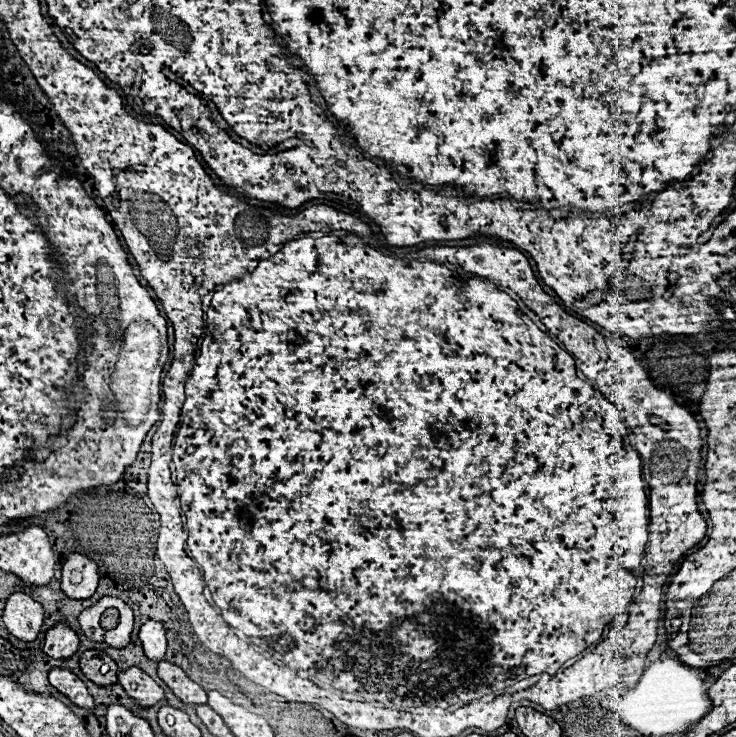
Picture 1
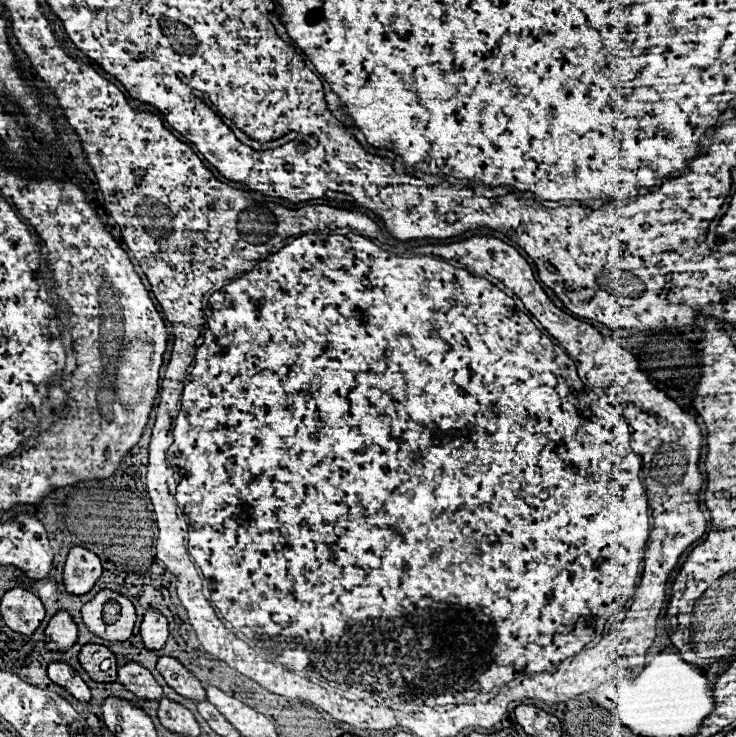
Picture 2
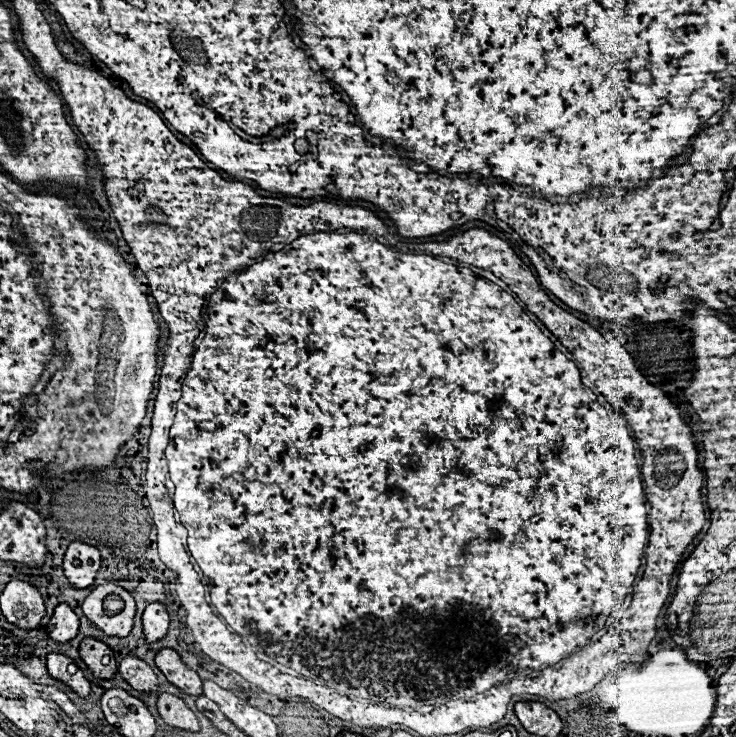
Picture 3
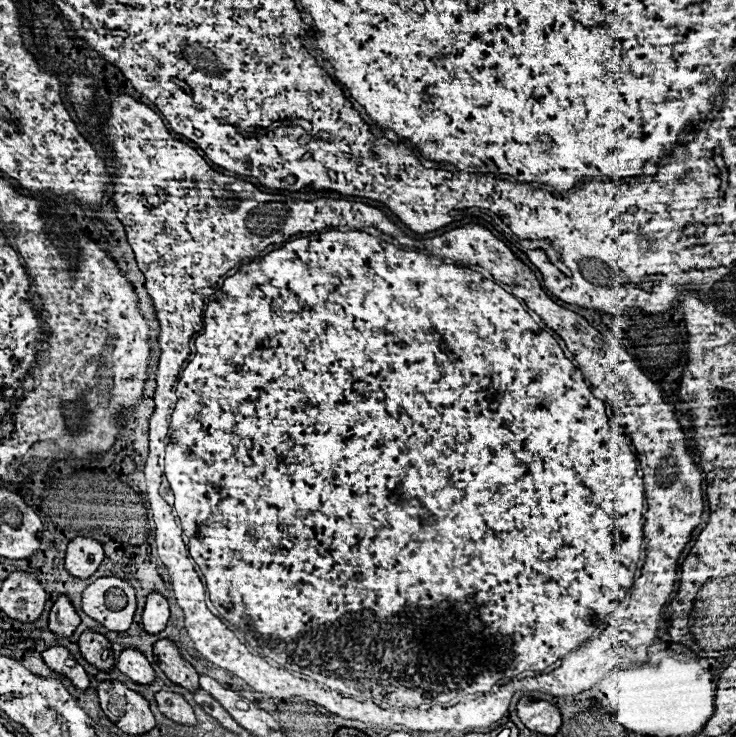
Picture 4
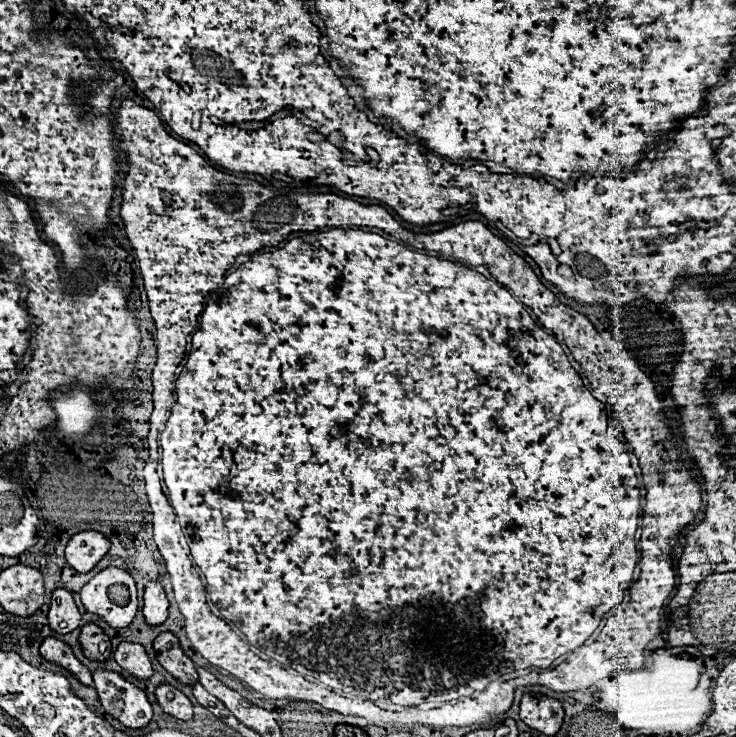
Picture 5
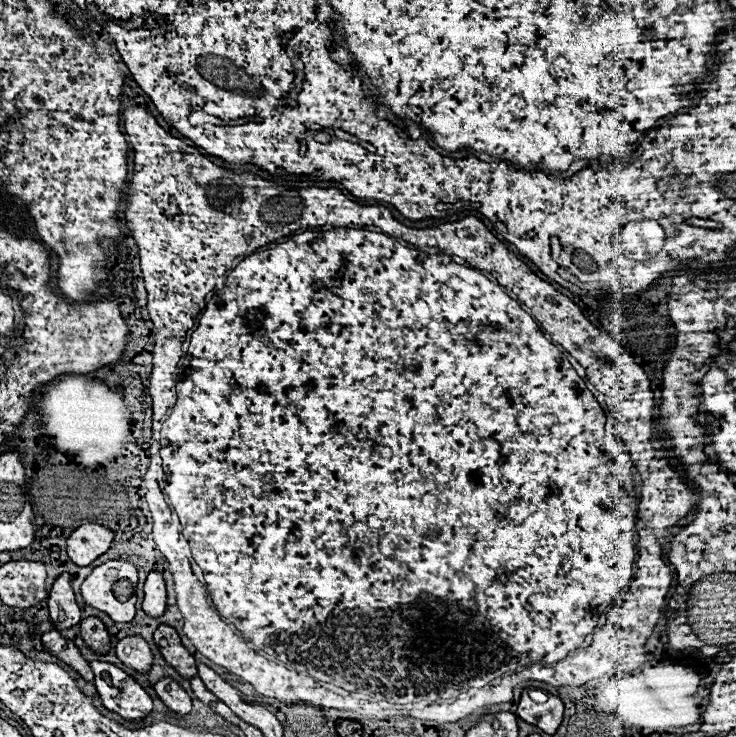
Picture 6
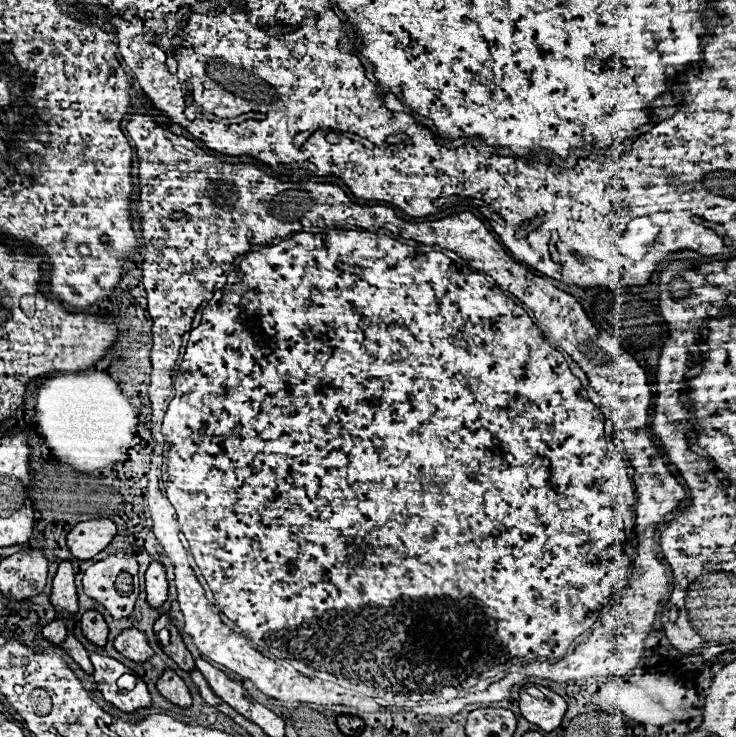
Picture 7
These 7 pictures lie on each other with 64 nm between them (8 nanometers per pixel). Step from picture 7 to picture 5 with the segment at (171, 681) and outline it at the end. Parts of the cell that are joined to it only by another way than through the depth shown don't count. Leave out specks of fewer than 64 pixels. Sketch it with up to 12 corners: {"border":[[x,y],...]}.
{"border":[[170,684],[156,688],[166,714],[192,720],[190,700]]}

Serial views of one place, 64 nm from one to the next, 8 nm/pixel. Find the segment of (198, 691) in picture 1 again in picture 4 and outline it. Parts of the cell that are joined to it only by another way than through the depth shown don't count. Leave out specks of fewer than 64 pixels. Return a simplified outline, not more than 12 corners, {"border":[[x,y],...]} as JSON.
{"border":[[170,640],[156,642],[154,658],[170,682],[196,692],[198,672]]}

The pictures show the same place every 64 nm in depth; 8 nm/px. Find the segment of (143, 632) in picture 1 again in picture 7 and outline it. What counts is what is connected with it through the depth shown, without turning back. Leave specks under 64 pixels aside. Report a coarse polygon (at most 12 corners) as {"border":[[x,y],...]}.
{"border":[[152,562],[144,574],[146,602],[160,608],[168,596],[162,564]]}

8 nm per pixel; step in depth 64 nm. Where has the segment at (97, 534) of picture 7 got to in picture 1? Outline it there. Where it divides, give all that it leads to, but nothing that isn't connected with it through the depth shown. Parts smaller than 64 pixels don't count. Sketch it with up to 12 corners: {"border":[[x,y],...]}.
{"border":[[70,554],[62,568],[62,592],[88,600],[98,568],[84,554]]}

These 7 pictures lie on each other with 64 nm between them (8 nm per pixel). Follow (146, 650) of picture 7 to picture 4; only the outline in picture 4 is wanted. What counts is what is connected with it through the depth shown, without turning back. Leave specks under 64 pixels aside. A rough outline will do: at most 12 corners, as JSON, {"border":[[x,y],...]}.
{"border":[[124,650],[118,670],[134,684],[152,684],[156,674],[138,650]]}

